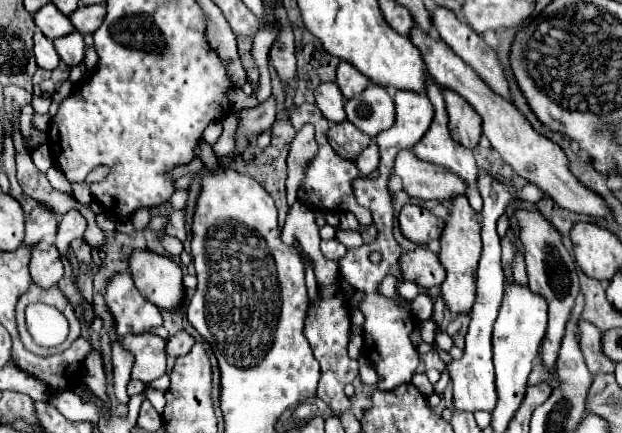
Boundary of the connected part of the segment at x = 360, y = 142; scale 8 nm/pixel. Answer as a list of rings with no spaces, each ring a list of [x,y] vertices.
[[[347,120],[339,124],[331,124],[327,138],[333,150],[345,160],[355,160],[369,146],[367,134],[363,134],[357,126],[351,126],[351,122]]]

